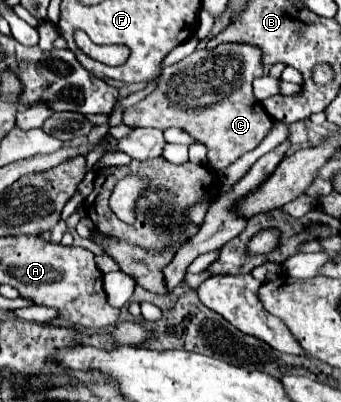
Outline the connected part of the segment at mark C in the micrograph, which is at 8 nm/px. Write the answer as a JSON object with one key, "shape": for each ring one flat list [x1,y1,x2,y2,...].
{"shape":[[222,44,216,50,206,48,194,50,190,56,162,70,162,80,158,78,156,88,144,100,124,110,122,124,130,128,158,128,158,130,166,130,170,126,182,128,206,144,208,162,220,172,228,168,232,162,236,162,242,154,254,150,272,128,272,118,264,112,262,104,258,106,252,94,252,80,262,76,260,58,262,52,256,46,248,44]]}

